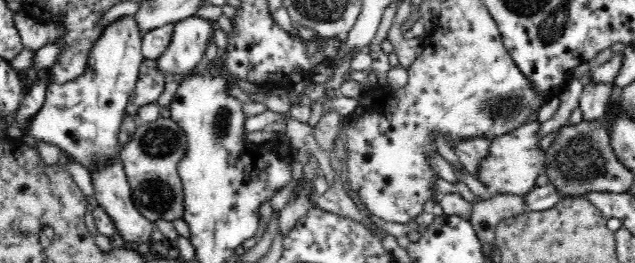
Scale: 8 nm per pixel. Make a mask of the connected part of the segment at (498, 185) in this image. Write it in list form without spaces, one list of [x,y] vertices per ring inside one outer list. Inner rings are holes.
[[[537,119],[527,121],[511,132],[491,140],[485,157],[479,160],[480,164],[474,176],[492,195],[525,196],[525,193],[537,187],[535,180],[541,175],[546,162],[544,151],[535,148],[535,143],[540,139],[535,136],[535,131],[540,124]]]

